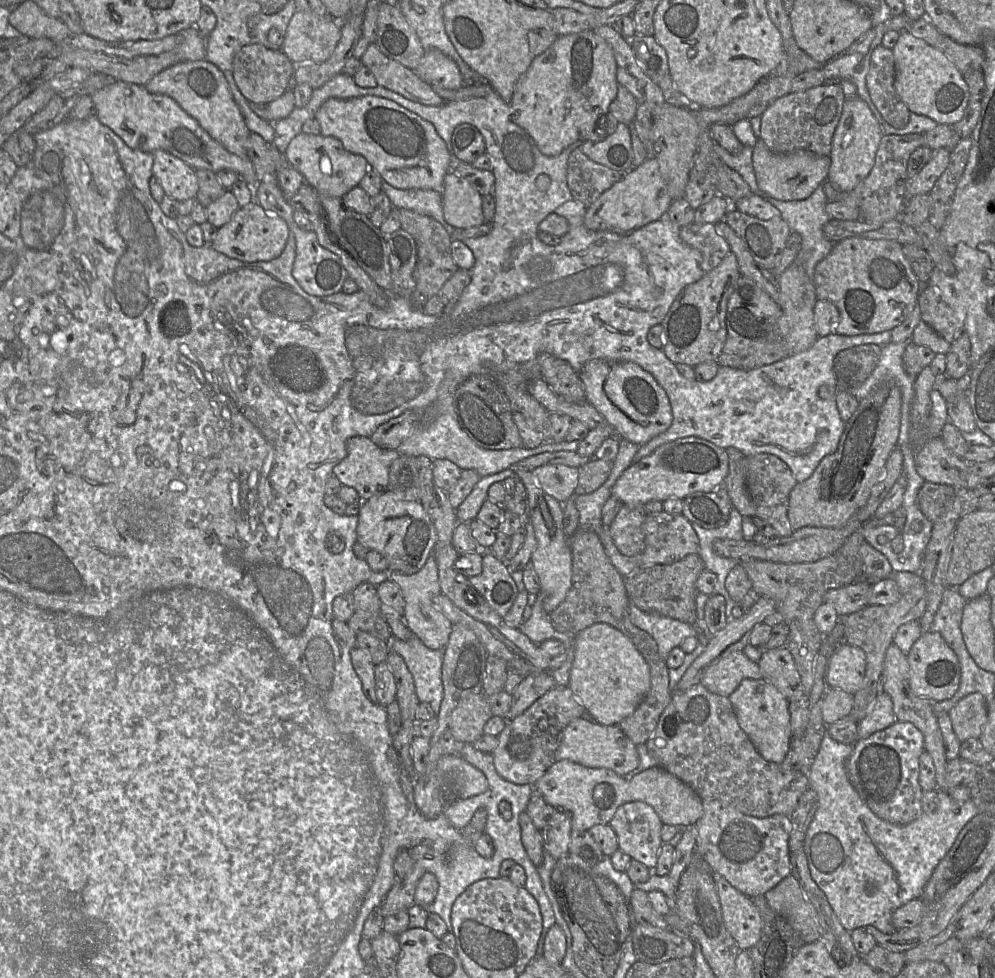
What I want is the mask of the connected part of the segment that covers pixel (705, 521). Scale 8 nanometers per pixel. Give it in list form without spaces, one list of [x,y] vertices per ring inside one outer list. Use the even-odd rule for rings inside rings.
[[[720,487],[712,492],[695,492],[683,500],[682,515],[705,529],[724,526],[729,520],[733,505],[728,492]]]

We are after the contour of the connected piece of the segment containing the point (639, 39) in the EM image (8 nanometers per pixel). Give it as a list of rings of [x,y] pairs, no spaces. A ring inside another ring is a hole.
[[[636,34],[631,40],[631,47],[638,63],[654,82],[658,84],[664,76],[670,74],[666,50],[654,36]]]

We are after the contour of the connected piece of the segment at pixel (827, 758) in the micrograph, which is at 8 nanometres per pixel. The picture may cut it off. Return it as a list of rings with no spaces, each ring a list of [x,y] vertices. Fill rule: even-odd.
[[[827,732],[824,734],[807,774],[809,785],[817,794],[818,807],[807,828],[803,851],[811,877],[825,893],[846,930],[851,932],[872,925],[883,933],[892,934],[897,931],[892,923],[893,912],[910,900],[921,897],[934,869],[948,853],[962,828],[978,814],[978,809],[971,798],[963,804],[957,804],[947,791],[936,790],[939,802],[934,812],[921,813],[916,820],[906,825],[883,820],[873,813],[848,779],[845,764],[852,750],[853,745],[839,743]]]

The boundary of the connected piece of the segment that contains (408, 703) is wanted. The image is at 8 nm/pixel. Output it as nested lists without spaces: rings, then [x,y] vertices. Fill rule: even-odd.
[[[390,650],[386,664],[391,670],[396,682],[396,701],[403,721],[416,723],[416,710],[420,701],[418,700],[413,677],[404,659],[395,651]]]

